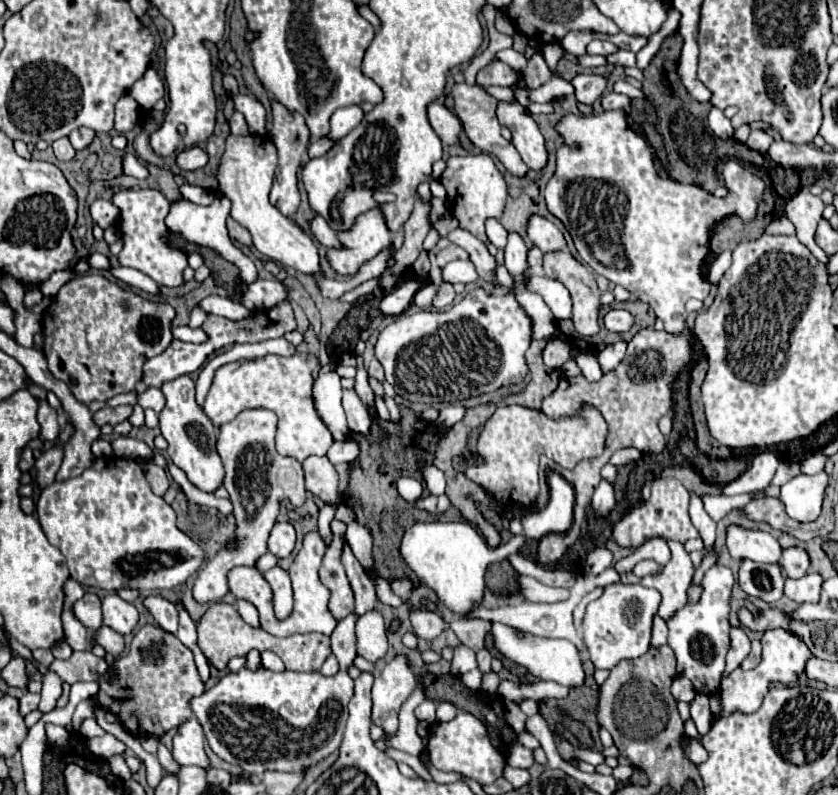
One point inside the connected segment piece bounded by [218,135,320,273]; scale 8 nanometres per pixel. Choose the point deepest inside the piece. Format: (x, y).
(245, 174)

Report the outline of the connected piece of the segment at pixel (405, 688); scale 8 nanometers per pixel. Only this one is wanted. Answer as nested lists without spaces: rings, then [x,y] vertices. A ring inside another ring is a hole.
[[[396,657],[390,661],[382,673],[376,675],[372,687],[372,723],[382,727],[386,733],[396,733],[398,711],[402,703],[416,689],[416,675],[410,671],[406,657]]]

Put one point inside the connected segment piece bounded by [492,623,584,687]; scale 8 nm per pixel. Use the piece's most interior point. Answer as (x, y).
(555, 660)

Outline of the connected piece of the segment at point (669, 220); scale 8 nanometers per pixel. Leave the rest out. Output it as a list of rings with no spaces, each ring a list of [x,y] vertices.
[[[616,109],[616,111],[602,111],[602,113],[592,113],[592,115],[564,115],[558,123],[556,123],[556,131],[562,135],[564,139],[564,145],[556,151],[556,173],[552,175],[552,179],[548,181],[546,185],[546,191],[544,191],[544,197],[546,197],[546,205],[548,205],[548,211],[558,217],[564,227],[568,229],[568,233],[572,235],[572,241],[580,253],[580,259],[590,265],[596,273],[604,275],[608,281],[616,283],[616,285],[622,285],[624,289],[628,289],[632,293],[632,297],[648,303],[656,317],[660,317],[664,321],[664,329],[670,331],[670,333],[680,333],[686,325],[686,309],[684,309],[684,303],[688,299],[700,299],[704,301],[710,293],[710,283],[702,277],[702,261],[704,257],[710,253],[710,235],[714,231],[714,227],[724,221],[726,217],[740,217],[744,223],[750,223],[754,221],[756,217],[756,209],[758,209],[758,203],[766,191],[766,185],[764,185],[764,179],[756,173],[750,171],[750,167],[746,163],[738,163],[738,161],[732,161],[732,163],[726,163],[726,189],[728,189],[728,195],[726,197],[714,197],[712,193],[704,191],[702,187],[698,185],[684,185],[684,183],[678,183],[674,179],[660,179],[658,177],[658,171],[654,167],[654,155],[646,143],[646,139],[642,135],[638,135],[634,129],[630,129],[628,121],[626,121],[626,111],[624,109]]]

